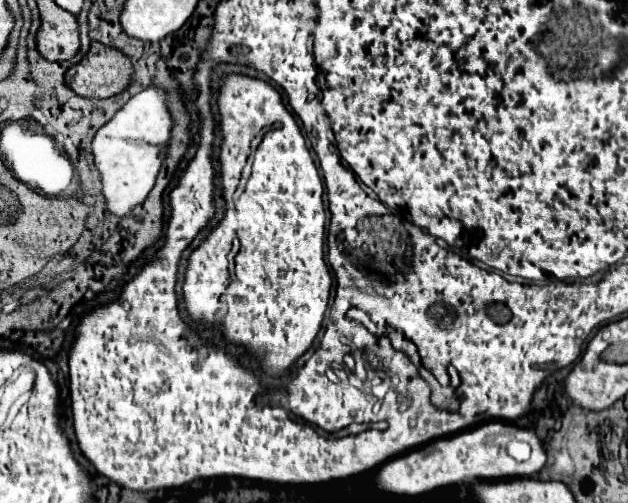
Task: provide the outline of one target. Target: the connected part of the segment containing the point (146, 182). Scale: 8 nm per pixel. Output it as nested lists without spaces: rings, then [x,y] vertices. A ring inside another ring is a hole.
[[[150,86],[136,94],[124,108],[120,108],[114,118],[104,124],[92,142],[96,168],[102,174],[104,198],[112,214],[124,216],[134,206],[146,200],[154,188],[156,176],[164,166],[168,154],[168,144],[172,138],[172,114],[168,108],[168,96],[162,88]]]

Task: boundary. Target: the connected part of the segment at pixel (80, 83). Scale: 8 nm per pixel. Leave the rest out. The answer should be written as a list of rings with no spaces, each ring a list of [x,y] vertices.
[[[92,42],[90,52],[84,56],[84,60],[72,70],[68,70],[66,82],[76,94],[84,98],[110,98],[124,92],[130,86],[132,76],[134,76],[134,66],[128,60],[128,56],[124,56],[120,50],[112,46],[104,46],[102,42]]]

